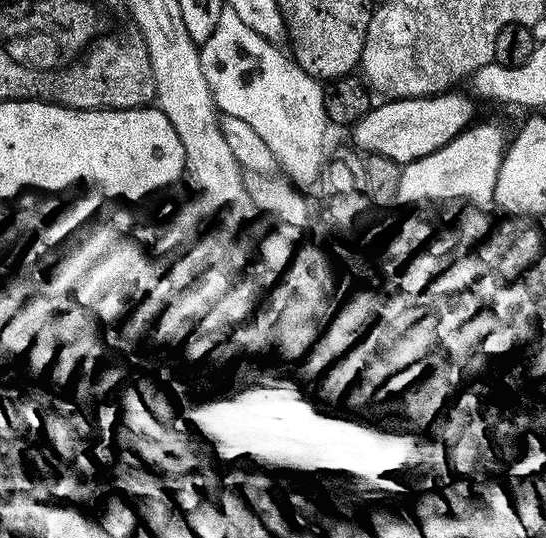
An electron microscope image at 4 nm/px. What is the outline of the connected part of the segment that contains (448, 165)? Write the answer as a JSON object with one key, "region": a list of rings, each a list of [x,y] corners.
{"region":[[[472,123],[439,150],[402,165],[398,203],[400,205],[428,204],[429,207],[439,211],[439,216],[445,223],[456,224],[461,231],[478,237],[488,227],[487,211],[492,211],[494,205],[494,187],[497,184],[498,170],[501,169],[503,155],[508,145],[509,133],[507,134],[501,125]]]}

